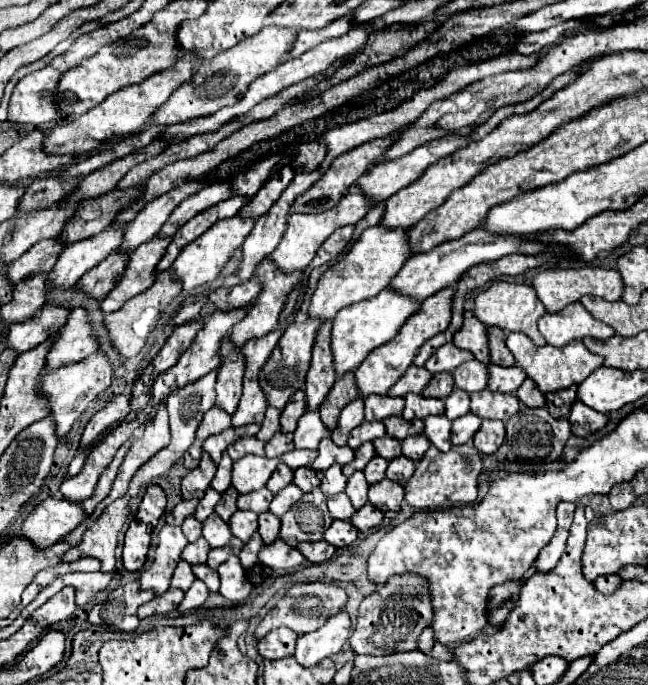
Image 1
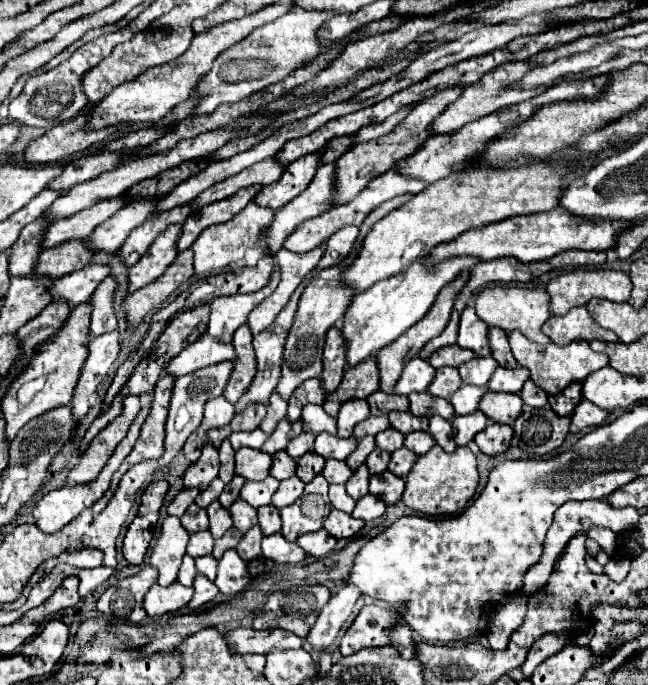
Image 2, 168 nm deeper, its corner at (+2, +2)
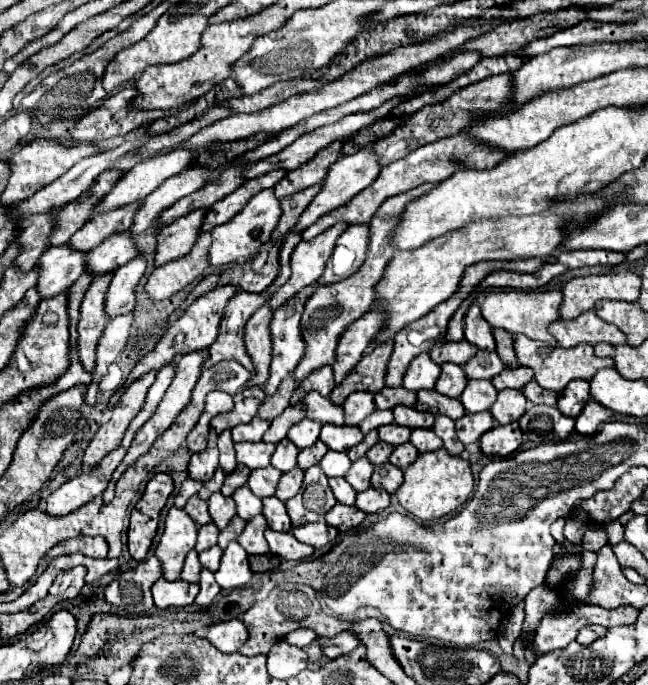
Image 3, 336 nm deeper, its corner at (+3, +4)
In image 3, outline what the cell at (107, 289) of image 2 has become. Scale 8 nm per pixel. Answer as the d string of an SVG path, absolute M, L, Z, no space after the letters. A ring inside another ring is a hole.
M133 258L115 270L105 296L105 314L109 318L131 314L135 308L135 286L145 272L145 260Z

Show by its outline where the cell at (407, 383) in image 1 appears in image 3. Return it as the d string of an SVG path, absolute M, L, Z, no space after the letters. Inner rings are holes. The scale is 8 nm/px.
M427 352L419 354L413 358L413 362L409 364L405 378L403 378L403 388L407 390L423 390L423 388L433 388L437 378L439 378L441 368L435 368L435 364L431 364L431 358L427 356Z

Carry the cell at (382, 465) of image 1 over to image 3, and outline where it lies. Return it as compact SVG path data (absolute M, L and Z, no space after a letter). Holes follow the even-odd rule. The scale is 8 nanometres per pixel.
M377 442L369 452L367 452L367 458L373 466L379 466L379 464L385 464L389 460L393 452L393 446L391 444L385 444L385 442Z

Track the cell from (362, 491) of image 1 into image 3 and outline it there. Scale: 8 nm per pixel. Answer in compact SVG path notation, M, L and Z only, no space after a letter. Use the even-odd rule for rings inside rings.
M363 456L357 462L353 462L353 468L349 468L345 480L353 486L355 492L363 492L363 490L367 490L371 486L371 474L373 474L373 466Z

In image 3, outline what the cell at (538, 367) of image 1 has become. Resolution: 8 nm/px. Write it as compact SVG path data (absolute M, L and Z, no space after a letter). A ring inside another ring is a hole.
M523 334L515 336L515 354L519 364L529 366L535 372L535 382L545 388L545 390L553 390L553 392L561 392L571 380L581 378L581 380L591 380L591 376L599 370L599 368L607 368L613 366L613 358L599 358L593 354L593 346L591 344L579 344L575 348L547 348L543 342L531 340Z

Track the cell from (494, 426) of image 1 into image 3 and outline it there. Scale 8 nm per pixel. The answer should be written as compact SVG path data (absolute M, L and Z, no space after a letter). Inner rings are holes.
M517 422L507 426L495 426L481 436L479 444L483 454L487 456L509 456L521 446L521 428Z

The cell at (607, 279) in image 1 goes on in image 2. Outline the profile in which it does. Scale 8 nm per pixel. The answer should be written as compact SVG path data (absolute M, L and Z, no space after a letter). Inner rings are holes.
M576 270L576 272L566 272L550 280L548 284L548 294L550 294L550 312L554 316L562 316L564 312L576 308L576 306L586 306L592 298L606 298L612 302L628 302L632 292L632 282L626 272L616 272L616 270Z

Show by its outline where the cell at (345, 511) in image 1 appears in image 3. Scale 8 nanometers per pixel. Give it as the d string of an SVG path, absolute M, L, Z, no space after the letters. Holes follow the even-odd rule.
M331 478L329 480L329 486L337 498L339 504L345 504L345 506L353 506L355 504L355 490L347 484L345 478Z

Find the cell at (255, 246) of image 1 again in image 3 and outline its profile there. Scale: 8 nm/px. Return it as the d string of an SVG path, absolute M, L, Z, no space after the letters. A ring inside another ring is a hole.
M363 148L355 154L349 154L349 156L341 156L335 164L331 164L325 180L323 180L323 188L319 190L319 194L311 200L311 204L305 208L303 216L299 216L299 222L295 224L295 228L291 232L303 232L305 228L309 228L317 218L321 218L323 214L335 210L335 208L341 208L345 206L355 194L359 194L363 188L367 188L379 174L379 164L377 164L377 156L369 150L369 148Z

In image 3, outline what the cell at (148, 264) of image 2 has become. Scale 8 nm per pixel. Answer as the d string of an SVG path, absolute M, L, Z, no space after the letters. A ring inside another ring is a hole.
M195 210L187 216L181 216L157 234L155 268L177 260L191 250L191 246L195 244L195 236L199 236L199 224L201 224L203 212L205 210Z

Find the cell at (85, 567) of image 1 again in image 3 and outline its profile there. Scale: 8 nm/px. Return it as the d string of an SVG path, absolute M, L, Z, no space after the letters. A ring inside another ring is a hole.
M79 536L79 538L73 538L73 540L67 540L67 542L57 544L49 552L49 556L73 554L73 552L81 552L81 554L85 554L89 558L105 558L107 556L107 542L101 536L95 536L95 538Z

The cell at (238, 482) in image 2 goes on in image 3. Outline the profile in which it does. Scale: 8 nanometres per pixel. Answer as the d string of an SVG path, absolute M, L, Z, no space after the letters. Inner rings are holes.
M239 464L227 478L225 478L225 484L223 484L223 488L221 488L221 494L223 496L231 496L237 488L241 488L245 482L247 482L247 478L249 478L249 468L243 468L243 464Z

